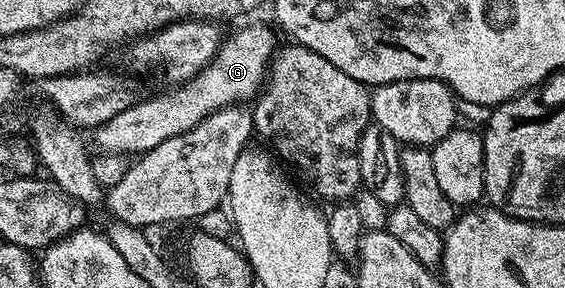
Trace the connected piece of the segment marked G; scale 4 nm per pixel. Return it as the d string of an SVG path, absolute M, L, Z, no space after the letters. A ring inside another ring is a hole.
M247 25L244 29L237 30L228 41L226 38L222 42L218 55L192 81L180 84L171 94L151 97L148 101L140 100L125 111L113 115L113 119L94 130L93 137L99 148L98 152L120 155L148 153L153 147L157 147L157 143L165 143L167 137L176 137L189 131L211 113L258 98L268 80L271 63L277 53L276 30L268 25Z

